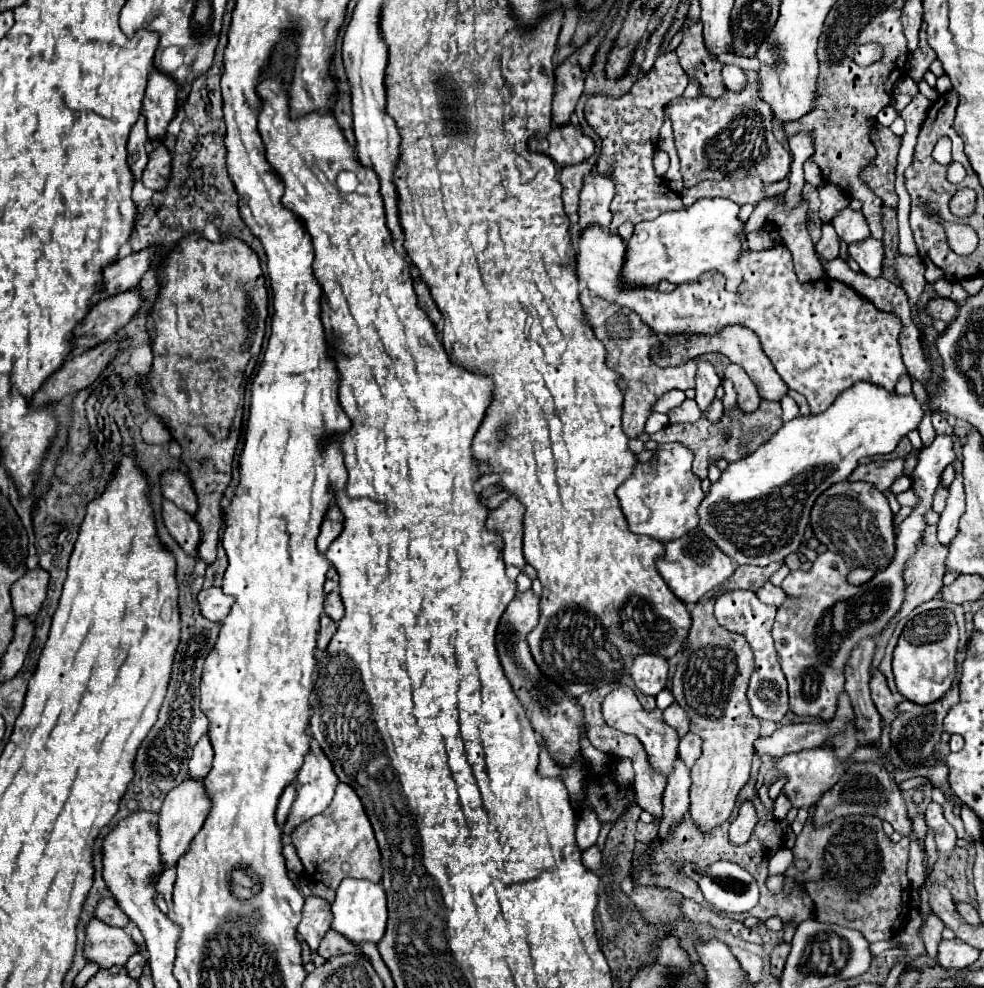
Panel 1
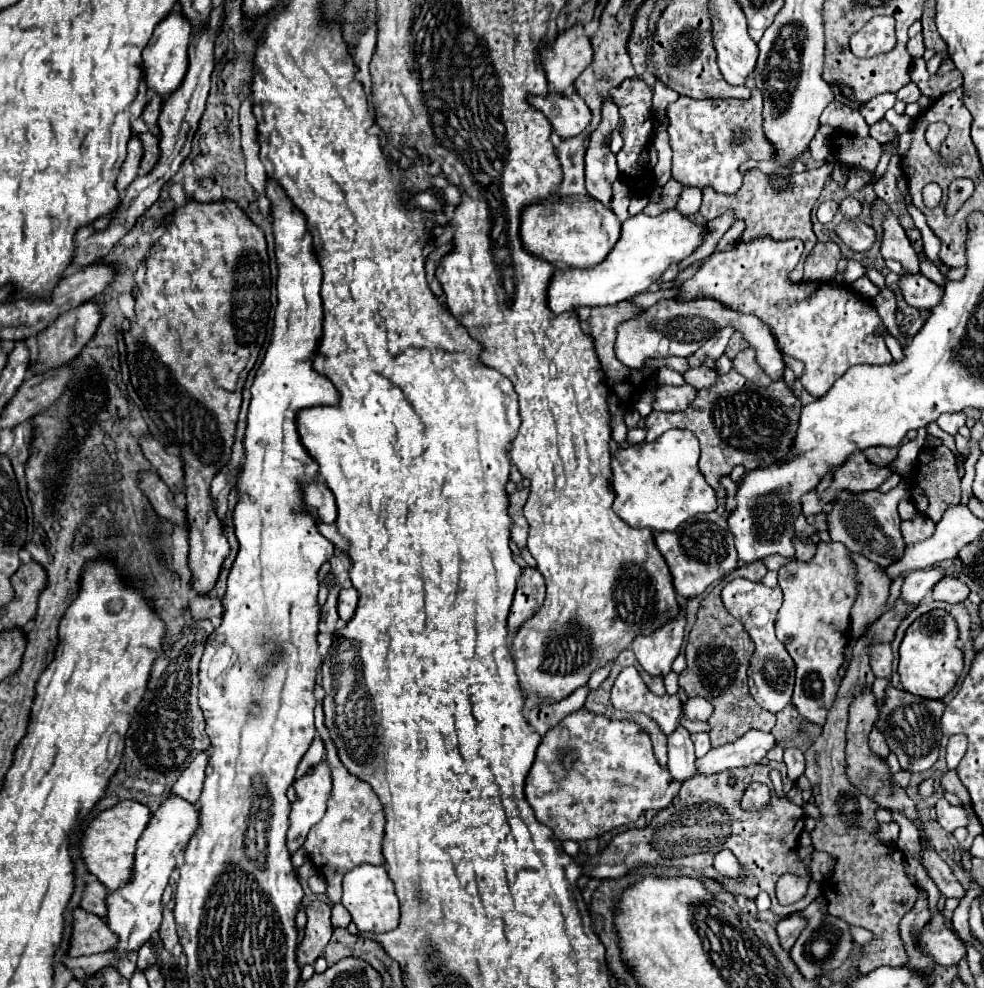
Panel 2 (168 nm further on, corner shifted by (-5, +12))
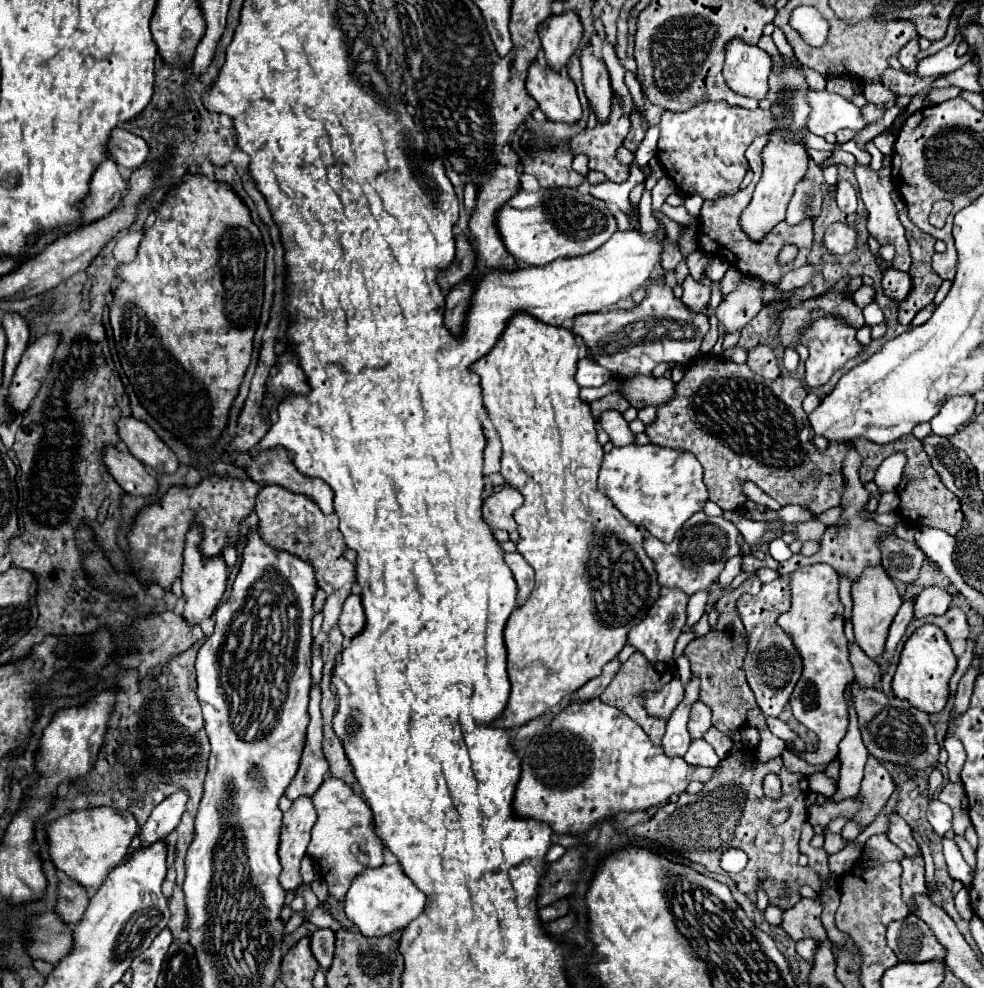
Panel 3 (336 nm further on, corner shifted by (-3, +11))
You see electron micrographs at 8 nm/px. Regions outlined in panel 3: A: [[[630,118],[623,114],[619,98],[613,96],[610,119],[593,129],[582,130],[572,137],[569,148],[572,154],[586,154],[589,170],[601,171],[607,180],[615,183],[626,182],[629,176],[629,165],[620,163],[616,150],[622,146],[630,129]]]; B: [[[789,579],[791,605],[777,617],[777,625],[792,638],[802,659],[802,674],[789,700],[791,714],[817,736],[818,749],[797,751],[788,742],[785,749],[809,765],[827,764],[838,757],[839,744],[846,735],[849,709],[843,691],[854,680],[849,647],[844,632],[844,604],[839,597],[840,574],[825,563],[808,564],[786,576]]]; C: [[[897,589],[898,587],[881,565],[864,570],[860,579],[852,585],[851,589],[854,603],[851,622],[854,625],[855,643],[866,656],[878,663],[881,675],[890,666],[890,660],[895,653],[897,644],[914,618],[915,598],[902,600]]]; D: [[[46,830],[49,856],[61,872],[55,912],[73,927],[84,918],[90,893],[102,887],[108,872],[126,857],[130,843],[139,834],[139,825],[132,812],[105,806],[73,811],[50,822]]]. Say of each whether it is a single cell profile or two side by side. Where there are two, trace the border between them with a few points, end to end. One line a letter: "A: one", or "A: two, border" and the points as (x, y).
A: one
B: one
C: two, border (903, 600), (887, 630), (884, 650), (876, 661)
D: two, border (61, 873), (67, 874), (90, 892)

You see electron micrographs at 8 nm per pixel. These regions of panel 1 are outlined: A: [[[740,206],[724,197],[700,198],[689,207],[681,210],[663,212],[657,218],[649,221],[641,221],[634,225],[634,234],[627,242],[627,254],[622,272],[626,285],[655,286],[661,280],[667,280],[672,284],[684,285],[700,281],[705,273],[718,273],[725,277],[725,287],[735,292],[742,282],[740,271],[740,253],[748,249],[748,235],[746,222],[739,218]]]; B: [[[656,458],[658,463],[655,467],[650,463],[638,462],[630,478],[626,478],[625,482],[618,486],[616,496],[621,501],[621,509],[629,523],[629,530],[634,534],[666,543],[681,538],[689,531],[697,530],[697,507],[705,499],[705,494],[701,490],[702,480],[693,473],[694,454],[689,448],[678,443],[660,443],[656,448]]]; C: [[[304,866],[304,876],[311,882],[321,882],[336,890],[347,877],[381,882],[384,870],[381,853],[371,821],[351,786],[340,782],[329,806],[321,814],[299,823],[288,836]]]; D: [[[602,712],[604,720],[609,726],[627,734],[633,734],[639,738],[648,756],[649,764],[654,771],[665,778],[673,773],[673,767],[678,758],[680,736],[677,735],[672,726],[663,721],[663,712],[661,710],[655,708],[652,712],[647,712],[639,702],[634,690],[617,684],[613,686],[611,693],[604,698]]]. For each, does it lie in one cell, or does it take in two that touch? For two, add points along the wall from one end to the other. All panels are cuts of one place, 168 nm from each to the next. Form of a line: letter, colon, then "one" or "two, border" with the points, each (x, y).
A: one
B: one
C: one
D: one

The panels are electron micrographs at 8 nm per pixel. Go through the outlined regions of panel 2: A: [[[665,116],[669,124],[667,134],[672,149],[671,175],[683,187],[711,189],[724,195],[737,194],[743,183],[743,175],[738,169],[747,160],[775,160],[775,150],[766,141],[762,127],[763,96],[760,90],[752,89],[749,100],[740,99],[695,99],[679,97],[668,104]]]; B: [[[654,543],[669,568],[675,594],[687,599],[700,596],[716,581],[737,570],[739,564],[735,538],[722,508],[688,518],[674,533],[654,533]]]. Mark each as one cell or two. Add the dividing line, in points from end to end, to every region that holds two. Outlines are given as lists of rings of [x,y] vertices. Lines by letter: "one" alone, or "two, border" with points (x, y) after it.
A: one
B: one

